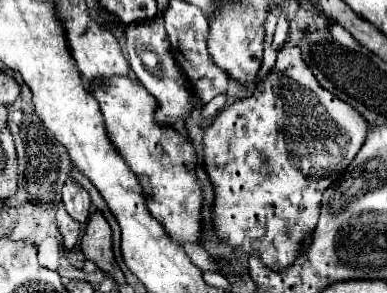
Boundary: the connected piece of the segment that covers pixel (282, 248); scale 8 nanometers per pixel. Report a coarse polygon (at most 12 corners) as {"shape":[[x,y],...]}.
{"shape":[[284,43],[204,133],[222,241],[286,269],[368,121]]}

